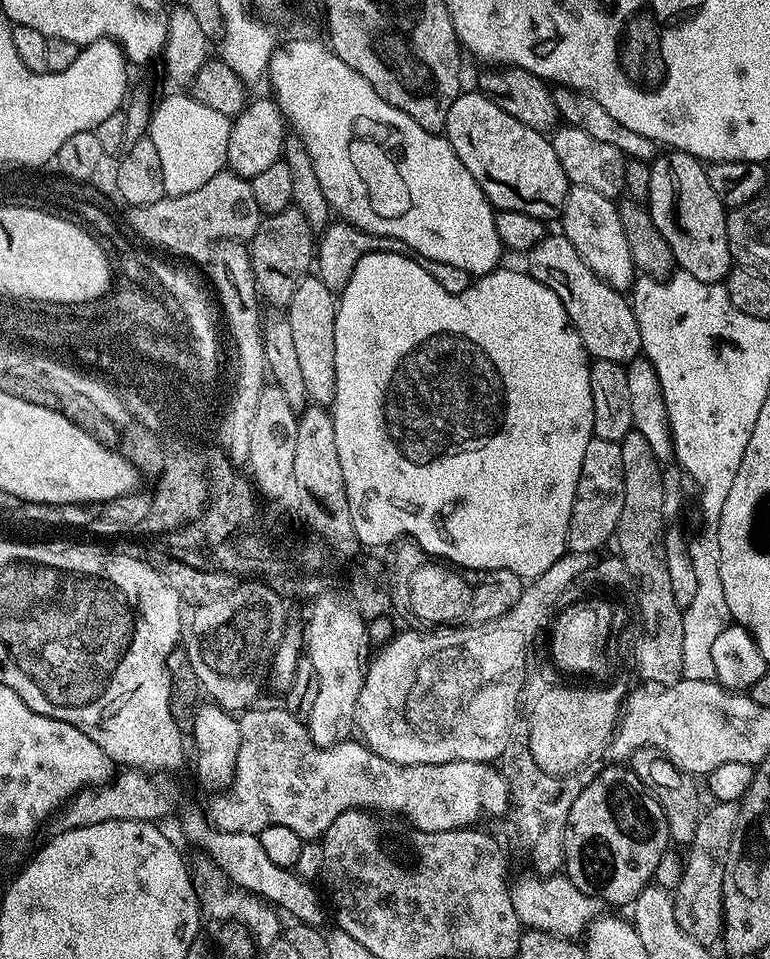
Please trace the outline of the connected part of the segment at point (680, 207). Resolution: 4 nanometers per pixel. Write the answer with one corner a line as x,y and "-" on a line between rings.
668,150
657,155
656,159
650,164
650,190
646,207
650,218
654,218
654,226
662,230
662,238
670,242
670,250
674,254
677,265
683,271
694,274
702,282
711,284
721,283
734,267
734,261
730,254
730,246
726,238
726,222
728,217
722,201
718,194
714,194
714,189
710,187
708,169
696,157
689,152
677,152

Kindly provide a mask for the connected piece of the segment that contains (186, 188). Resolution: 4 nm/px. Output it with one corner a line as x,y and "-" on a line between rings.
168,96
160,105
152,109
152,120
149,122
147,139
154,142
158,149
158,159
162,162
162,186
169,196
181,196
198,190
198,186
206,186
214,174
225,171
228,163
228,143
232,120
226,114
218,114
218,110
210,110
195,98
179,100
176,96

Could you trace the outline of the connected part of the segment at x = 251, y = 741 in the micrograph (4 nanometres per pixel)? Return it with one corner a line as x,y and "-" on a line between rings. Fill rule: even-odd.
261,706
253,707
251,710
245,711
243,715
239,717
242,746
238,750
236,778
232,781
232,785
230,785
227,790
213,795
211,797
212,805
206,808
208,819
211,820
216,828
220,828
223,832
254,832
259,834
262,830
266,830
266,826
290,826
290,830
294,830
294,834
298,834
306,842
312,842
317,838
323,837
324,832
330,826
330,822
334,822
334,818
338,818
338,814
346,814
346,810
354,810
355,808
398,816
407,820
413,828
426,830
427,832
445,832
446,830
454,830
455,828
476,826
481,823
479,820
484,820
487,816
500,816
503,812
505,815
505,813
509,811
510,797
508,794
508,783
495,763
442,762
441,764
399,764
398,762
390,762
386,758
374,754
365,744
357,742
352,738
343,740
343,742
336,744
333,748
319,748
310,738
305,721
301,719
301,717
293,716
292,713
288,711
287,707
260,707

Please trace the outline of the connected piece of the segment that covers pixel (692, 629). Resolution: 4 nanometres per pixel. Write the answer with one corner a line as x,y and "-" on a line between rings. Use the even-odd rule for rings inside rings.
715,539
692,540
690,544
692,561
694,562
694,574
696,575
696,589
694,590
694,602
683,609
682,618
682,670
685,680
715,680
714,674
714,638
722,634
722,630
728,627
730,617
726,606
726,594
722,594
722,578
720,577
720,561

